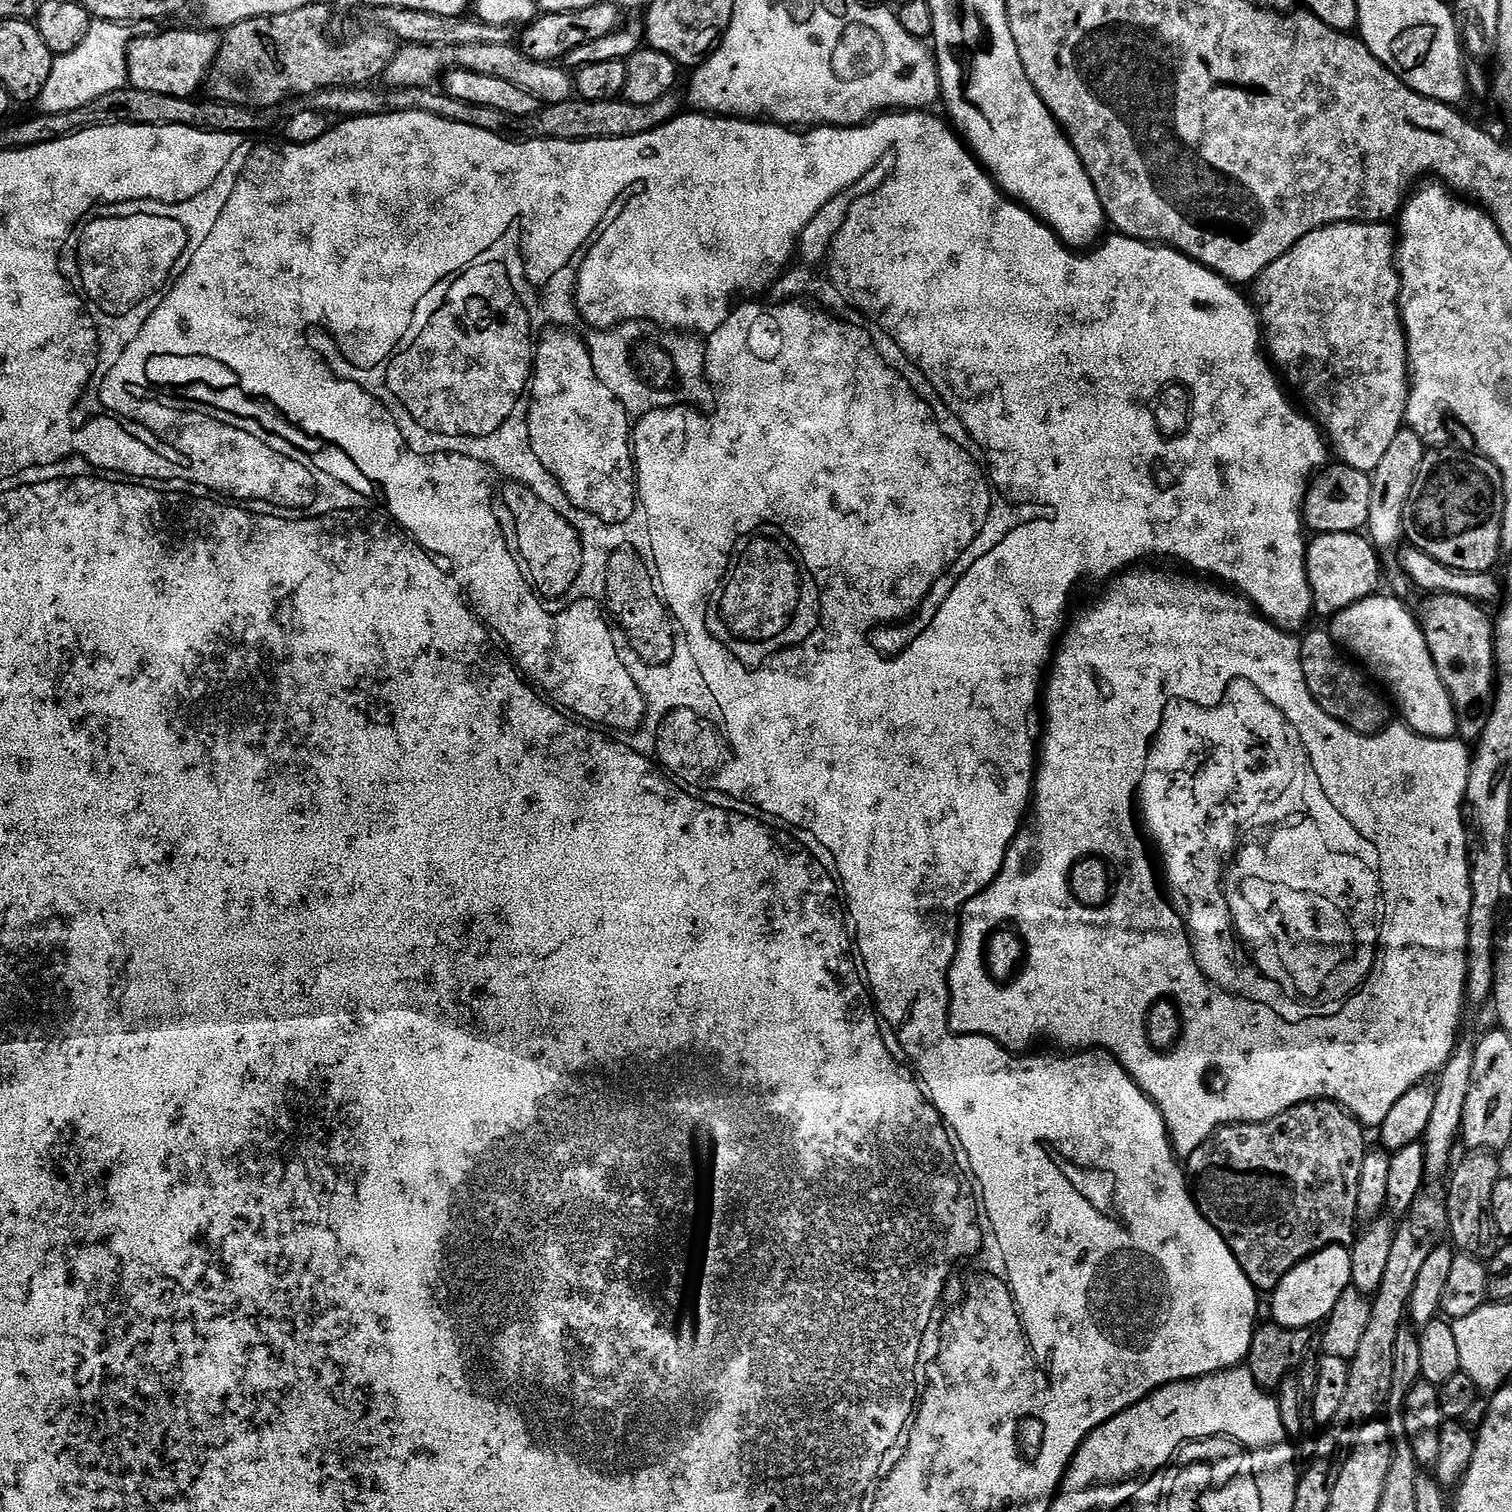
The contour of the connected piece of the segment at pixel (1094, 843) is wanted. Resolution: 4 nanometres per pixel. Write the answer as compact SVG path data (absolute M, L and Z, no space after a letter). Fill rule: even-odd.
M1141 567L1141 568L1140 568L1140 569L1139 569L1139 570L1128 570L1128 571L1125 571L1125 572L1124 572L1124 573L1123 573L1123 575L1121 575L1121 576L1120 576L1120 577L1119 577L1119 579L1117 579L1117 580L1116 580L1116 581L1115 581L1115 583L1113 583L1113 584L1112 584L1112 585L1111 585L1111 587L1112 587L1112 586L1113 586L1113 588L1112 588L1112 589L1110 589L1110 590L1109 590L1109 592L1108 592L1108 593L1106 593L1106 594L1105 594L1105 596L1104 596L1104 597L1102 597L1102 598L1101 598L1101 600L1100 600L1100 601L1098 601L1098 602L1097 602L1097 604L1096 604L1096 605L1094 605L1094 606L1093 606L1093 608L1092 608L1092 609L1090 609L1090 610L1089 610L1089 612L1088 612L1088 613L1086 613L1086 614L1085 614L1085 616L1080 616L1080 617L1078 617L1078 618L1077 618L1077 620L1076 620L1076 621L1074 621L1074 622L1073 622L1073 624L1072 624L1072 621L1071 621L1071 623L1069 623L1069 624L1068 624L1068 625L1067 625L1067 628L1066 628L1066 631L1065 631L1065 632L1064 632L1064 633L1063 633L1063 635L1061 635L1061 637L1060 637L1060 639L1059 639L1059 641L1058 641L1058 647L1057 647L1057 648L1056 648L1056 649L1055 649L1055 652L1054 652L1054 655L1053 655L1053 657L1052 657L1052 663L1051 663L1051 665L1050 665L1050 675L1049 675L1049 676L1048 676L1048 677L1047 677L1047 680L1046 680L1046 691L1045 691L1045 692L1044 692L1044 693L1043 693L1043 696L1042 696L1042 739L1041 739L1041 740L1040 740L1040 741L1039 741L1039 744L1038 744L1038 763L1037 763L1037 764L1036 764L1036 765L1035 765L1035 768L1034 768L1034 791L1033 791L1033 793L1032 793L1032 802L1031 802L1031 805L1030 805L1030 823L1029 823L1029 824L1028 824L1028 825L1027 825L1027 826L1024 826L1024 827L1021 827L1021 830L1020 830L1020 833L1019 833L1019 834L1018 834L1018 835L1017 835L1017 836L1016 836L1016 837L1015 837L1015 838L1013 838L1013 839L1012 839L1012 845L1010 845L1010 847L1009 847L1009 848L1008 848L1008 853L1007 853L1007 854L1006 854L1006 858L1005 858L1005 859L1004 859L1004 865L1003 865L1003 866L1002 866L1002 870L1001 870L1001 871L1000 871L1000 872L999 872L999 873L998 873L998 875L997 875L997 876L996 876L996 877L995 877L995 878L994 878L994 882L993 882L993 883L992 883L992 884L991 884L991 885L990 885L990 887L988 887L988 889L986 889L986 891L985 891L985 892L980 892L980 893L979 893L979 894L978 894L978 895L977 895L977 896L975 896L975 898L973 898L973 899L972 899L972 900L968 900L968 901L967 901L967 902L966 902L966 906L965 906L965 907L964 907L964 908L963 908L963 910L962 910L962 911L961 911L961 914L960 914L960 938L959 938L959 940L957 940L957 941L956 941L956 957L954 957L954 959L952 959L952 965L951 965L951 966L950 966L950 970L949 970L949 971L948 971L948 995L949 995L949 997L948 997L948 1027L949 1027L949 1028L951 1028L951 1029L952 1029L952 1031L953 1031L953 1032L955 1032L955 1033L956 1033L956 1035L958 1035L958 1036L985 1036L985 1037L986 1037L986 1038L990 1038L990 1039L991 1039L991 1040L993 1040L993 1041L994 1041L994 1042L998 1042L998 1043L999 1043L999 1044L1001 1044L1001 1045L1002 1045L1002 1047L1003 1047L1003 1048L1007 1048L1007 1049L1008 1049L1008 1051L1009 1051L1009 1052L1011 1052L1011 1053L1013 1053L1013 1054L1020 1054L1020 1053L1023 1053L1023 1052L1024 1052L1024 1051L1025 1051L1025 1050L1028 1050L1028 1049L1031 1049L1031 1048L1028 1048L1028 1047L1030 1047L1030 1046L1031 1046L1031 1044L1036 1044L1036 1043L1038 1043L1038 1042L1039 1042L1039 1040L1049 1040L1049 1042L1050 1042L1050 1043L1052 1043L1052 1044L1057 1044L1057 1046L1058 1046L1058 1047L1060 1047L1060 1048L1057 1048L1057 1049L1060 1049L1060 1050L1103 1050L1103 1051L1105 1051L1105 1052L1109 1052L1109 1054L1110 1054L1110 1055L1112 1055L1112 1056L1113 1056L1113 1057L1114 1057L1114 1059L1115 1059L1115 1060L1116 1060L1116 1061L1117 1061L1117 1062L1119 1062L1119 1064L1120 1064L1120 1065L1121 1065L1121 1066L1123 1066L1123 1067L1124 1067L1124 1068L1125 1068L1125 1069L1126 1069L1126 1070L1127 1070L1127 1071L1128 1071L1128 1072L1129 1072L1129 1074L1130 1074L1130 1075L1132 1075L1132 1077L1133 1077L1133 1078L1134 1078L1134 1082L1138 1082L1138 1086L1139 1086L1139 1087L1140 1087L1140 1088L1141 1088L1141 1090L1143 1090L1143 1092L1145 1092L1145 1093L1146 1093L1146 1095L1148 1095L1148 1096L1149 1096L1149 1098L1150 1098L1150 1099L1151 1099L1151 1100L1152 1100L1152 1101L1153 1101L1153 1102L1154 1102L1154 1103L1156 1103L1156 1105L1157 1105L1157 1106L1158 1106L1158 1110L1159 1110L1159 1111L1160 1111L1160 1113L1161 1113L1161 1114L1162 1114L1162 1118L1163 1118L1163 1119L1164 1119L1164 1121L1165 1121L1165 1122L1166 1122L1166 1130L1167 1130L1167 1131L1168 1131L1168 1139L1169 1139L1169 1140L1171 1140L1171 1141L1172 1141L1172 1150L1173 1150L1173 1152L1175 1152L1175 1153L1176 1153L1176 1155L1177 1155L1177 1157L1180 1157L1180 1158L1186 1158L1186 1157L1188 1157L1188 1156L1189 1156L1189 1155L1190 1155L1190 1154L1194 1154L1194 1150L1198 1150L1198 1146L1202 1146L1202 1142L1206 1142L1206 1141L1207 1141L1207 1140L1210 1140L1210 1139L1212 1139L1212 1136L1213 1136L1213 1134L1214 1134L1214 1133L1215 1133L1215 1132L1217 1132L1217 1131L1218 1131L1218 1130L1219 1130L1219 1129L1220 1129L1220 1128L1225 1128L1225 1126L1227 1126L1227 1124L1257 1124L1257 1123L1258 1123L1258 1122L1266 1122L1266 1121L1267 1121L1267 1120L1269 1120L1269 1119L1270 1119L1270 1118L1274 1118L1274 1117L1275 1117L1275 1116L1277 1116L1277 1115L1278 1115L1278 1114L1282 1114L1282 1113L1283 1113L1283 1112L1285 1112L1285 1111L1286 1111L1286 1110L1290 1110L1290 1109L1291 1109L1291 1108L1293 1108L1293 1106L1294 1106L1294 1105L1296 1105L1296 1104L1304 1104L1304 1103L1305 1103L1305 1102L1307 1102L1307 1101L1308 1101L1308 1100L1333 1100L1333 1101L1334 1101L1334 1103L1336 1103L1336 1104L1340 1104L1340 1105L1341 1105L1341 1106L1342 1106L1342 1107L1344 1107L1344 1108L1346 1108L1346 1109L1347 1109L1347 1110L1348 1110L1348 1112L1349 1112L1349 1114L1351 1114L1351 1116L1355 1116L1355 1117L1356 1117L1356 1119L1357 1119L1357 1120L1359 1120L1359 1121L1360 1121L1360 1123L1361 1123L1361 1124L1363 1124L1363 1125L1364 1125L1364 1127L1365 1127L1365 1129L1368 1129L1368 1130L1376 1130L1376 1129L1379 1129L1379 1126L1380 1126L1380 1123L1382 1123L1382 1122L1383 1122L1383 1120L1384 1120L1384 1119L1385 1119L1385 1118L1386 1118L1386 1114L1390 1114L1390 1110L1391 1110L1391 1109L1392 1109L1392 1107L1393 1107L1393 1106L1394 1106L1394 1102L1398 1102L1398 1098L1402 1098L1402 1094L1406 1094L1406 1093L1407 1093L1407 1092L1408 1092L1408 1091L1410 1091L1410 1089L1411 1089L1411 1088L1413 1088L1413 1087L1414 1087L1414 1086L1415 1086L1415 1085L1416 1085L1416 1084L1422 1084L1422 1083L1425 1083L1425 1081L1427 1081L1427 1080L1428 1080L1428 1079L1429 1079L1429 1078L1432 1078L1432 1077L1435 1077L1435 1076L1436 1076L1436 1075L1437 1075L1437 1074L1439 1074L1439 1073L1441 1073L1441 1072L1443 1072L1443 1071L1444 1071L1444 1068L1445 1068L1445 1067L1446 1067L1446 1066L1447 1066L1447 1064L1448 1064L1448 1059L1449 1059L1449 1058L1450 1058L1450 1057L1452 1057L1452 1051L1453 1051L1453 1050L1454 1050L1454 1046L1455 1046L1455 1045L1456 1045L1456 1041L1457 1041L1457 1039L1458 1039L1458 1037L1459 1037L1459 1036L1460 1036L1460 1035L1461 1035L1461 1032L1462 1032L1462 1029L1460 1029L1460 1019L1462 1019L1462 1018L1463 1018L1463 1016L1464 1016L1464 1012L1465 1012L1465 1013L1466 1013L1466 1001L1465 1001L1465 998L1464 998L1464 991L1465 991L1465 990L1466 990L1466 978L1467 978L1467 977L1468 977L1468 919L1469 919L1469 918L1470 918L1470 898L1471 898L1471 897L1472 897L1472 887L1471 887L1471 886L1470 886L1470 870L1469 870L1469 869L1468 869L1468 830L1467 830L1467 828L1465 828L1465 827L1464 827L1464 795L1465 795L1465 794L1466 794L1466 786L1467 786L1467 785L1468 785L1468 770L1469 770L1469 767L1470 767L1470 748L1469 748L1469 745L1468 745L1468 744L1467 744L1467 743L1464 743L1464 742L1461 742L1461 741L1460 741L1460 740L1459 740L1459 739L1456 739L1456 738L1453 738L1453 739L1450 739L1450 740L1431 740L1431 738L1429 738L1429 736L1420 736L1420 735L1419 735L1419 734L1417 734L1417 732L1415 732L1415 731L1414 731L1414 730L1413 730L1413 729L1412 729L1412 728L1410 728L1410 727L1408 727L1408 725L1407 725L1407 724L1405 724L1405 723L1403 723L1403 722L1397 722L1397 724L1396 724L1396 722L1392 722L1392 723L1389 723L1389 725L1388 725L1388 727L1387 727L1387 728L1385 728L1385 729L1384 729L1384 731L1383 731L1383 732L1377 732L1377 733L1376 733L1376 735L1375 735L1375 736L1363 736L1363 735L1362 735L1362 734L1358 734L1358 733L1357 733L1357 732L1355 732L1355 731L1354 731L1354 730L1350 730L1350 729L1349 729L1349 728L1348 728L1348 727L1347 727L1347 726L1346 726L1346 725L1345 725L1345 724L1343 724L1343 723L1342 723L1342 722L1338 722L1338 721L1337 721L1337 720L1335 720L1335 719L1334 719L1334 718L1330 718L1330 714L1326 714L1326 710L1322 710L1322 706L1318 706L1318 702L1314 702L1314 698L1313 698L1313 697L1312 697L1312 695L1311 695L1311 694L1310 694L1310 690L1309 690L1309 689L1308 689L1308 687L1307 687L1307 686L1306 686L1306 678L1305 678L1305 677L1304 677L1304 675L1303 675L1303 674L1302 674L1302 662L1301 662L1301 661L1300 661L1300 640L1299 640L1299 639L1297 639L1297 637L1295 637L1295 638L1294 638L1294 637L1292 637L1292 636L1295 636L1295 635L1293 635L1293 633L1292 633L1292 632L1291 632L1291 631L1288 631L1288 630L1285 630L1285 629L1282 629L1282 628L1278 628L1278 627L1276 627L1276 625L1275 625L1275 624L1273 624L1273 623L1272 623L1272 621L1271 621L1271 620L1266 620L1266 619L1264 619L1264 617L1263 617L1263 616L1261 616L1261 615L1259 615L1259 614L1258 614L1258 612L1257 612L1257 609L1256 609L1256 608L1255 608L1255 607L1254 607L1254 605L1252 605L1252 604L1251 604L1251 602L1249 602L1249 600L1248 600L1248 599L1246 599L1246 598L1245 598L1245 597L1244 597L1244 596L1243 596L1243 595L1240 595L1240 594L1237 594L1237 593L1236 593L1236 592L1235 592L1235 591L1232 591L1232 590L1229 590L1229 589L1228 589L1228 588L1227 588L1227 587L1224 587L1224 586L1221 586L1221 585L1220 585L1220 584L1219 584L1219 583L1216 583L1216 582L1209 582L1209 581L1208 581L1208 580L1207 580L1207 579L1204 579L1204 578L1197 578L1197 577L1196 577L1196 576L1195 576L1195 575L1192 575L1192 574L1187 574L1187 575L1188 575L1188 576L1175 576L1175 574L1174 574L1174 573L1172 573L1172 572L1151 572L1151 570L1150 570L1150 569L1148 569L1148 568L1144 568L1144 569L1143 569L1143 568L1144 568L1144 567ZM1167 916L1170 916L1170 917L1171 917L1171 918L1172 918L1172 919L1173 919L1173 920L1172 920L1172 921L1170 921L1170 922L1169 922L1169 924L1168 924L1168 925L1166 925L1166 926L1165 926L1165 928L1164 928L1164 919L1166 919L1166 918L1167 918ZM1008 932L1024 932L1024 934L1026 934L1026 938L1028 938L1028 942L1030 942L1030 970L1026 970L1026 976L1024 976L1024 978L1022 978L1022 982L1018 982L1018 986L1008 986ZM1214 1071L1216 1071L1216 1072L1218 1072L1218 1073L1219 1073L1219 1074L1220 1074L1220 1075L1221 1075L1221 1076L1222 1076L1222 1077L1223 1077L1223 1078L1224 1078L1224 1079L1225 1079L1225 1082L1224 1082L1224 1088L1220 1088L1220 1089L1218 1089L1218 1090L1217 1090L1217 1092L1215 1092L1215 1090L1214 1090L1214 1089L1212 1089L1212 1088L1210 1088L1210 1087L1209 1087L1209 1086L1208 1086L1208 1085L1206 1085L1206 1084L1204 1084L1204 1074L1208 1074L1208 1073L1210 1073L1210 1072L1214 1072Z

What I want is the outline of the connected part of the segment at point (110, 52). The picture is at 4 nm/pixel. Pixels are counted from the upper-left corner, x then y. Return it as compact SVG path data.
M93 20L78 49L53 59L50 77L36 101L37 109L44 113L69 113L104 94L127 87L130 44L137 36L155 36L159 30L159 23L154 20L133 25Z

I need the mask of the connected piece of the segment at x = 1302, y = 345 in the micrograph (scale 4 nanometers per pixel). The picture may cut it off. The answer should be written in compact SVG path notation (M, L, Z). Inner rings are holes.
M1349 222L1346 224L1331 224L1325 228L1314 230L1310 234L1306 234L1306 238L1299 240L1286 254L1282 254L1282 258L1278 258L1278 262L1270 262L1270 266L1266 266L1266 270L1262 270L1262 274L1251 285L1250 292L1254 297L1254 307L1260 317L1262 340L1266 345L1266 352L1271 363L1279 369L1283 379L1289 385L1292 383L1300 391L1301 398L1308 403L1309 409L1307 408L1307 411L1312 419L1320 425L1331 451L1335 455L1337 452L1340 455L1337 457L1354 470L1362 470L1369 474L1375 472L1378 462L1382 462L1386 450L1390 450L1394 438L1398 438L1401 428L1405 427L1404 415L1408 412L1408 404L1410 405L1408 339L1404 333L1404 324L1400 320L1397 229L1388 222L1383 224Z

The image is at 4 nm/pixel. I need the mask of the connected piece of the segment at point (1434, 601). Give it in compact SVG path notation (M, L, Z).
M1429 595L1428 600L1418 608L1420 629L1424 632L1426 646L1438 666L1442 686L1452 699L1456 711L1456 736L1464 742L1479 740L1486 730L1488 715L1492 709L1492 698L1496 694L1496 658L1492 637L1493 617L1488 616L1475 600L1461 596Z

